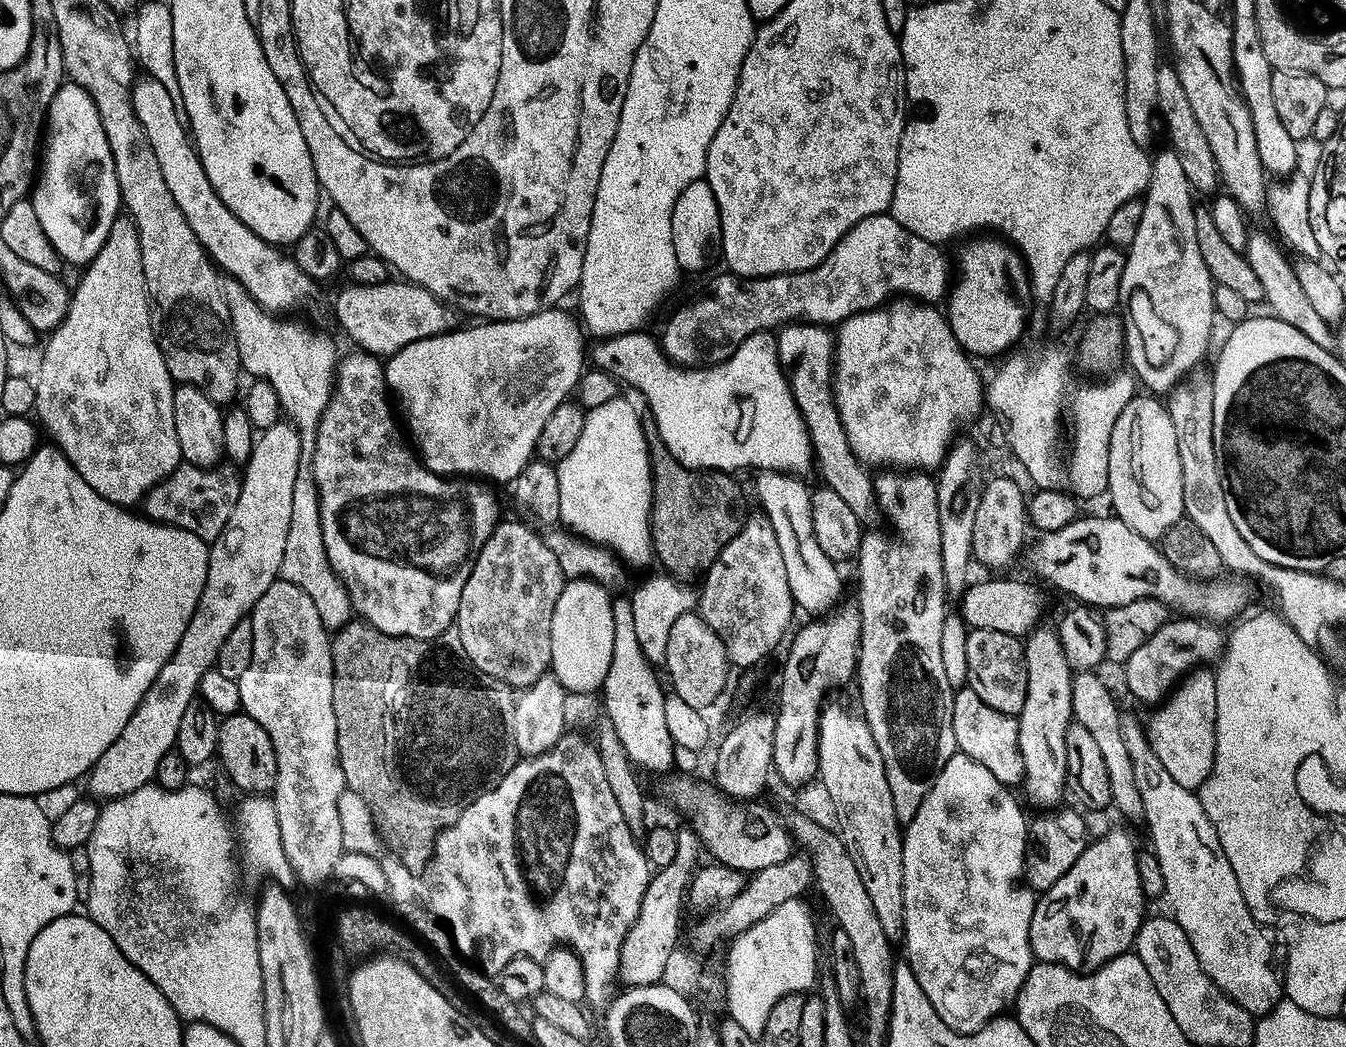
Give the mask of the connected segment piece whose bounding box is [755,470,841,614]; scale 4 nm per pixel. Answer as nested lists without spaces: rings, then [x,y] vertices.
[[[757,471],[756,496],[760,499],[759,507],[764,515],[770,518],[770,524],[774,526],[774,534],[778,537],[778,546],[782,549],[782,559],[786,562],[786,582],[790,582],[790,594],[793,605],[797,609],[805,608],[812,614],[824,614],[836,607],[840,596],[840,572],[837,561],[831,560],[818,546],[818,538],[814,538],[814,522],[812,521],[812,492],[803,484],[801,477],[787,472]]]

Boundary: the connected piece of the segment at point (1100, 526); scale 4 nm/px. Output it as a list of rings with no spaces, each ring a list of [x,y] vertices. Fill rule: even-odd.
[[[1109,514],[1109,516],[1085,516],[1081,515],[1076,520],[1070,522],[1066,526],[1062,526],[1061,529],[1054,530],[1053,532],[1045,532],[1038,539],[1027,545],[1026,554],[1028,552],[1028,568],[1032,572],[1037,572],[1038,575],[1041,576],[1044,580],[1049,580],[1050,583],[1053,584],[1054,587],[1057,588],[1060,592],[1065,592],[1068,596],[1073,596],[1073,601],[1079,602],[1084,606],[1091,606],[1097,610],[1107,610],[1110,608],[1125,606],[1128,602],[1134,602],[1136,599],[1158,599],[1163,602],[1163,604],[1167,604],[1169,609],[1178,611],[1180,614],[1187,614],[1192,618],[1203,618],[1209,622],[1221,622],[1220,620],[1232,620],[1235,621],[1237,617],[1241,615],[1240,611],[1243,610],[1244,607],[1248,604],[1248,588],[1243,579],[1240,578],[1230,578],[1234,580],[1222,580],[1223,578],[1215,578],[1215,579],[1205,579],[1201,582],[1199,579],[1192,579],[1191,576],[1185,576],[1183,573],[1176,570],[1175,566],[1173,566],[1166,557],[1164,557],[1161,549],[1157,547],[1153,541],[1148,540],[1143,537],[1142,534],[1138,534],[1134,530],[1130,528],[1126,524],[1125,521],[1120,520],[1119,516],[1115,514]]]

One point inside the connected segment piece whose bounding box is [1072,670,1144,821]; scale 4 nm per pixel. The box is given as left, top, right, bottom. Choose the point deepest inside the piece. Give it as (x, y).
(1093, 706)

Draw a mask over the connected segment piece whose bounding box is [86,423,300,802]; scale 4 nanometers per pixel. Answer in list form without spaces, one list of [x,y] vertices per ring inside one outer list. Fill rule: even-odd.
[[[287,423],[272,424],[264,433],[257,435],[252,441],[250,458],[242,466],[242,479],[238,502],[234,502],[234,510],[230,518],[226,518],[226,526],[218,538],[211,541],[208,550],[208,569],[206,570],[206,586],[198,598],[198,606],[174,650],[174,654],[158,670],[158,678],[146,690],[142,702],[134,710],[130,722],[122,726],[122,734],[110,742],[110,750],[98,758],[98,762],[89,770],[89,797],[100,802],[116,800],[126,794],[134,794],[142,786],[156,780],[159,762],[168,752],[177,747],[178,728],[181,725],[182,714],[200,691],[200,679],[207,671],[214,668],[218,658],[218,650],[222,650],[222,642],[238,622],[251,613],[252,608],[270,590],[270,586],[280,576],[282,554],[286,554],[286,534],[290,534],[290,513],[294,503],[294,478],[298,478],[300,465],[300,437],[290,430]]]

